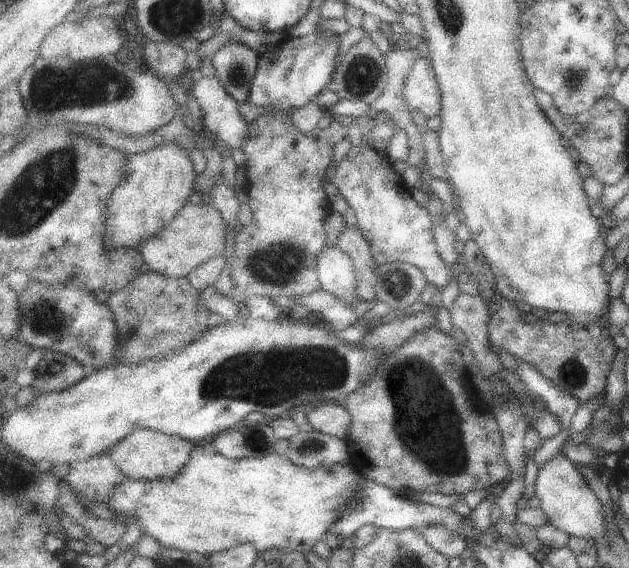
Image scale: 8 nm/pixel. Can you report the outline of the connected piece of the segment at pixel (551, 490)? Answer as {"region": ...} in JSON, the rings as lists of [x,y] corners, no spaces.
{"region":[[[557,454],[538,467],[535,495],[541,500],[540,507],[549,523],[570,536],[593,540],[602,540],[608,530],[608,515],[605,506],[596,491],[589,487],[588,481],[580,472],[578,464],[563,455]]]}

